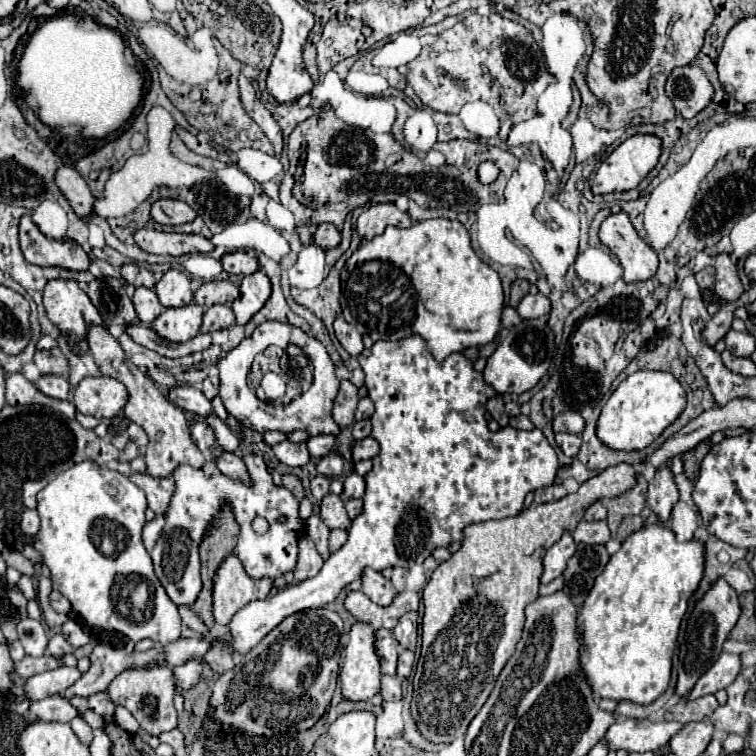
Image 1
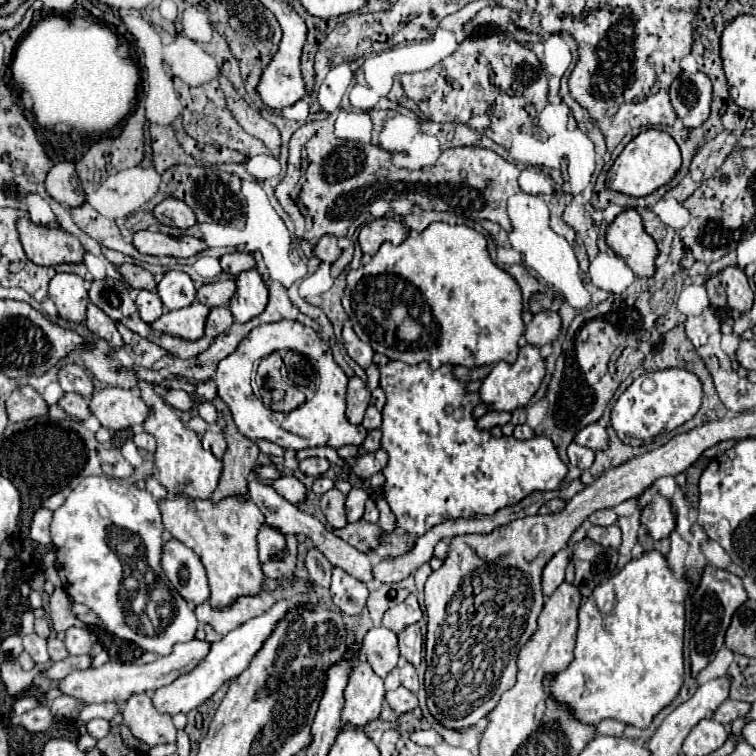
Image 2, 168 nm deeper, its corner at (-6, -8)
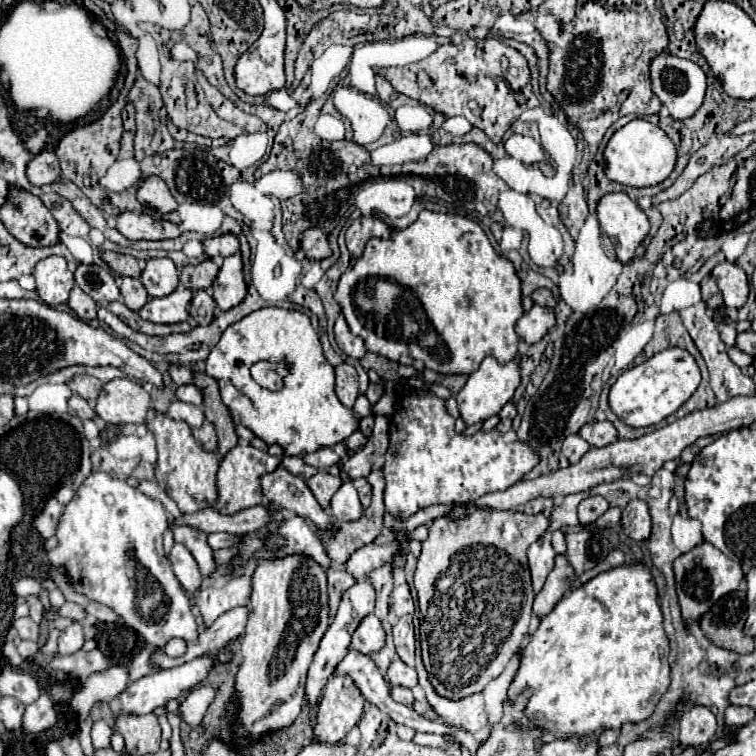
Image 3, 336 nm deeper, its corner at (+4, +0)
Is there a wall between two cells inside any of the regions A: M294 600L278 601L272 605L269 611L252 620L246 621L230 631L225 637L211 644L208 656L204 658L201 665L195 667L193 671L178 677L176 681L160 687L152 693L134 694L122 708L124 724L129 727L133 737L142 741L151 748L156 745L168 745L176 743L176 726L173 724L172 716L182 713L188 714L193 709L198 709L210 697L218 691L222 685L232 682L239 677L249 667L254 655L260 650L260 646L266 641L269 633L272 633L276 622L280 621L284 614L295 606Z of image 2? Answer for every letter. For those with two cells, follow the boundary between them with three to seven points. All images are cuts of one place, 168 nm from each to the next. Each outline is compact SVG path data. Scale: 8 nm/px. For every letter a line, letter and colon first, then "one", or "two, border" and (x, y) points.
A: two, border (152, 693), (150, 695), (151, 703), (154, 708), (171, 716)

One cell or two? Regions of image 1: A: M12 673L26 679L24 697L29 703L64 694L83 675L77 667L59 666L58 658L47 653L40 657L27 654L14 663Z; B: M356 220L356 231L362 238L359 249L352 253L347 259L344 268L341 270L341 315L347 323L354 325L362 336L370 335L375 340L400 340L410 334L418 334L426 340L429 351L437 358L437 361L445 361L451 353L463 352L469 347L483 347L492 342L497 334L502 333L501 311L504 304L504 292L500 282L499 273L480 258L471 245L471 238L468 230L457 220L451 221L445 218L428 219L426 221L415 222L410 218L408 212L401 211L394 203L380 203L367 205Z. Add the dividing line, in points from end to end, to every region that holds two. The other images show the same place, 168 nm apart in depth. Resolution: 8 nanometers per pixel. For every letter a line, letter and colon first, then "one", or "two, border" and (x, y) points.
A: two, border (59, 666), (44, 672), (37, 672), (26, 679)
B: two, border (415, 222), (406, 227), (388, 225), (380, 234), (370, 239), (362, 239)

